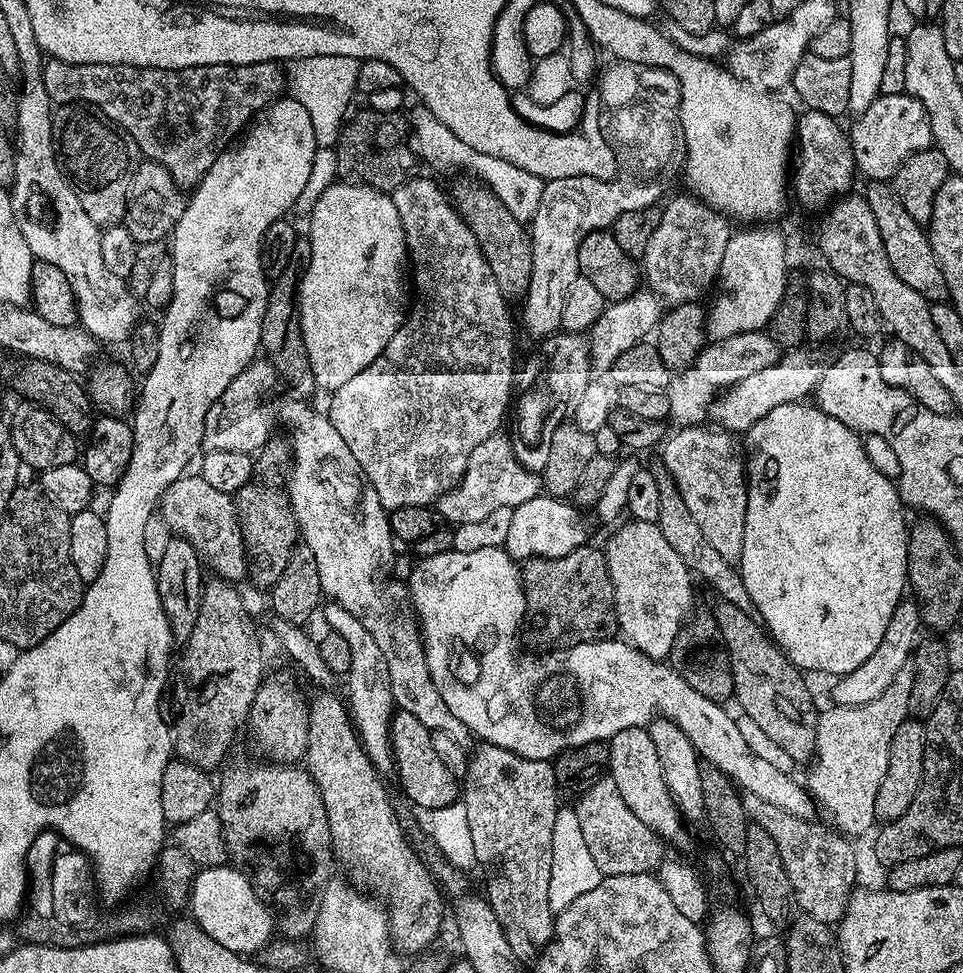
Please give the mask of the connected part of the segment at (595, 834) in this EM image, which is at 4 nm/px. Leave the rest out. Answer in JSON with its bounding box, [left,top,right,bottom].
[574,778,665,877]

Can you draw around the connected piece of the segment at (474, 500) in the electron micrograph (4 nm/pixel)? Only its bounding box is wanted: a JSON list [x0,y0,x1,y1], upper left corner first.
[434,434,541,526]

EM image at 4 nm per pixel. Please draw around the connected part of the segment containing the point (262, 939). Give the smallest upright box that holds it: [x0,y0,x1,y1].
[190,866,274,954]

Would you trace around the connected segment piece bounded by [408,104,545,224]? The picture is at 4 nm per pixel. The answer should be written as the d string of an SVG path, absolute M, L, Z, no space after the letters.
M415 105L408 121L409 148L415 157L420 157L428 164L436 166L440 172L450 172L456 168L470 168L471 172L481 183L488 186L492 193L498 198L506 210L514 215L520 223L529 223L536 212L540 196L542 196L545 181L530 174L529 171L522 171L513 163L505 159L494 158L493 155L484 155L467 146L466 142L458 138L448 126L445 126L434 117L432 111L424 105Z

